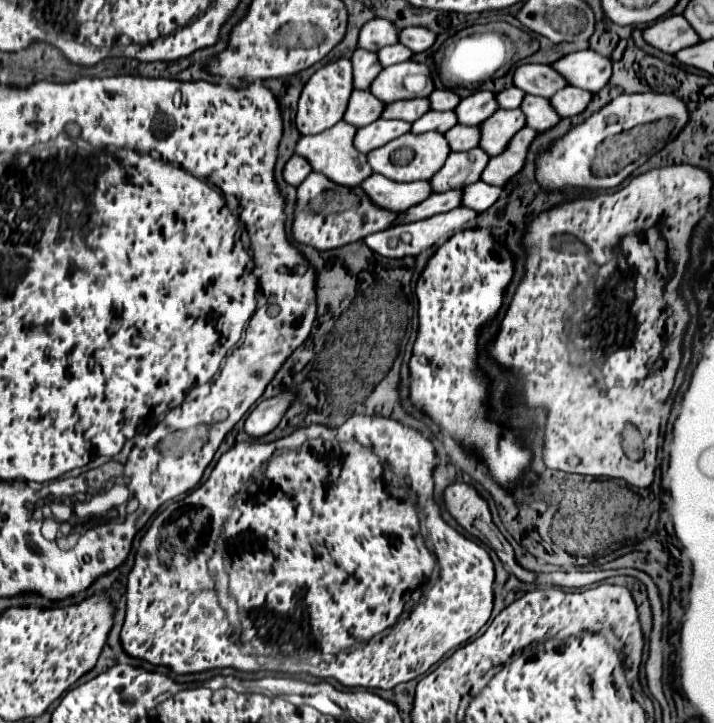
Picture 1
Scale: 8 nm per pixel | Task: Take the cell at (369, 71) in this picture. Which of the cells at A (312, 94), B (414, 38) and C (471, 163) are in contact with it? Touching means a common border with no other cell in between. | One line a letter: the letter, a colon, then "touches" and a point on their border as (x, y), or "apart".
A: touches (352, 73)
B: apart
C: apart

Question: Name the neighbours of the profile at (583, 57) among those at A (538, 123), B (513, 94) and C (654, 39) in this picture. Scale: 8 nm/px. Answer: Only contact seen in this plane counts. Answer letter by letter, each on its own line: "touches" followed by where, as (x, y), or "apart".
A: apart
B: apart
C: apart

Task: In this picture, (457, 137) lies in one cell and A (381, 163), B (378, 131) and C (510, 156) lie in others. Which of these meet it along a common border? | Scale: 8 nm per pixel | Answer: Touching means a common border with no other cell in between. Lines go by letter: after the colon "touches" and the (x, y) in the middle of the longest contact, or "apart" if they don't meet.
A: touches (448, 142)
B: apart
C: apart

